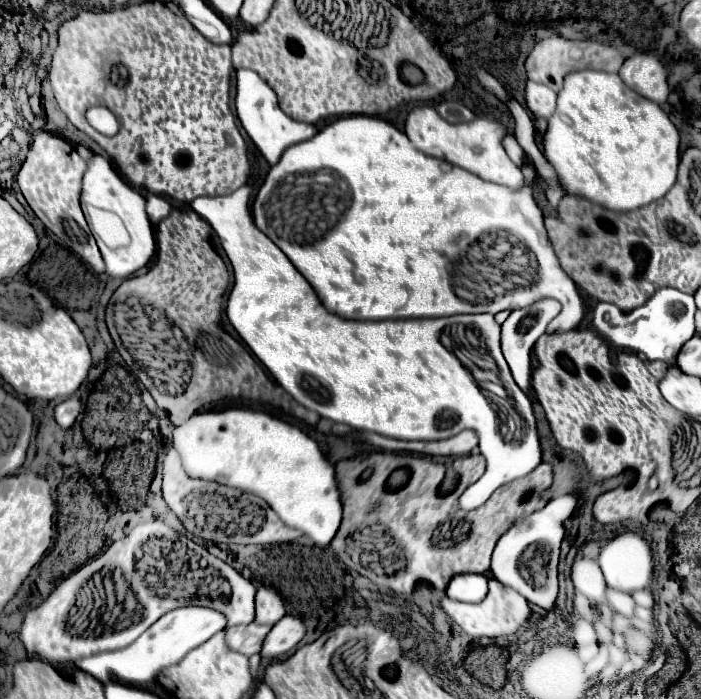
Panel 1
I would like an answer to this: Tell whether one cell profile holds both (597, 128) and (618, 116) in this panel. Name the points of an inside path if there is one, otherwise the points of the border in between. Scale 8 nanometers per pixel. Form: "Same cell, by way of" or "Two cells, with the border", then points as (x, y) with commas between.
Same cell, by way of (606, 121)

